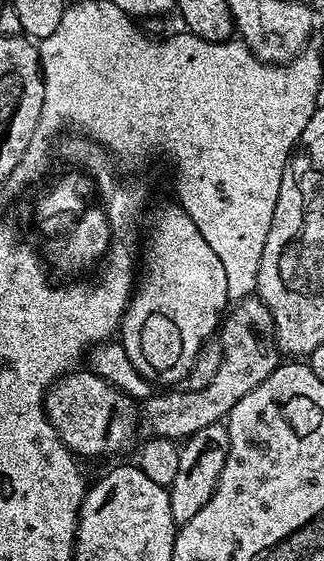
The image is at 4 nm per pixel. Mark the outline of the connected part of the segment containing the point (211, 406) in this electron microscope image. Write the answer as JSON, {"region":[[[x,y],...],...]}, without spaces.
{"region":[[[252,294],[246,300],[238,301],[224,315],[221,327],[217,332],[217,338],[221,342],[221,367],[217,369],[216,377],[213,378],[209,386],[205,386],[205,389],[201,391],[175,388],[162,391],[165,393],[161,395],[158,393],[146,401],[143,406],[141,424],[142,433],[145,432],[144,435],[151,438],[183,440],[204,426],[226,421],[233,406],[237,406],[237,402],[241,402],[241,398],[245,398],[245,394],[249,394],[249,390],[257,390],[257,386],[261,386],[261,382],[265,382],[265,378],[269,378],[269,374],[273,374],[273,370],[281,363],[281,353],[275,339],[275,323],[271,320],[271,311],[263,305],[263,301],[259,299],[258,295]]]}

